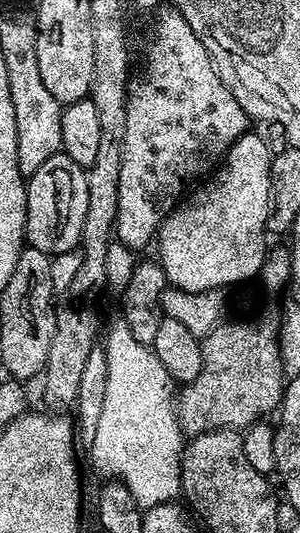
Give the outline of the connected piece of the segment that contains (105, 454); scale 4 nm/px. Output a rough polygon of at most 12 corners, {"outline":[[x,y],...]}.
{"outline":[[123,315],[90,446],[145,510],[181,496],[174,382]]}

